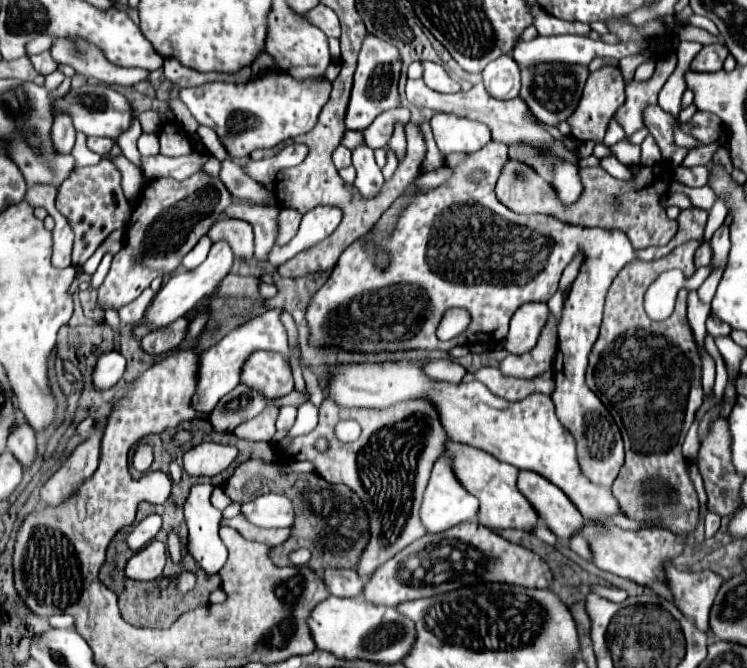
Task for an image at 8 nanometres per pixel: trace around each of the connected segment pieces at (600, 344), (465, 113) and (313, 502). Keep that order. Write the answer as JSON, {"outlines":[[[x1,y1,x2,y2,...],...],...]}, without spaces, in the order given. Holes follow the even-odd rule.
{"outlines":[[[688,241,676,247,670,255,646,263,646,261,630,261,626,265,626,273,620,273,606,295,604,321,600,327,600,337,594,343,590,353,590,365,586,371,586,385,598,395,598,399,612,413,616,425,620,427,624,447,626,447,626,463,620,469,612,485,614,497,618,497,618,505,622,505,622,513,638,523,646,523,646,527,674,529,676,533,694,533,700,521,700,505,694,485,686,471,686,459,682,455,682,441,688,433,698,407,702,405,702,369,700,357,694,345,694,335,686,319,686,297,688,291,679,291,676,299,674,315,666,321,652,321,646,317,642,299,646,289,656,277,668,269,678,265,686,269,686,277,690,277,694,267,694,251,700,247,698,241],[628,335,656,335,656,337,628,337],[646,479,662,479,670,483,676,491,676,503,662,509,646,509,640,507,638,489]],[[410,79,406,83,406,97,414,107,428,107,428,109,442,111,442,113,454,113,458,117,466,117,466,119,472,119,472,121,482,121,490,129,492,139,500,141,508,147,522,147,524,145,524,147,534,147,538,151,548,151,556,143,556,139,530,113,528,105,526,105,526,101,522,101,522,97,514,97,510,101,494,99,486,93,486,87,482,83,474,85,470,91,444,95,444,93,430,89,422,79,418,79,418,81]],[[258,459,244,461,242,465,236,467,234,475,224,485,224,493,232,501,238,501,238,503,244,503,244,501,248,501,248,499,252,499,260,493,266,493,266,491,286,495,286,497,290,497,290,501,294,501,296,521,290,527,290,537,282,545,270,549,270,559,276,565,284,567,284,565,288,565,288,553,290,551,306,547,312,553,312,559,308,561,308,567,314,569,316,573,322,573,328,567,354,569,358,559,360,559,360,553,364,551,364,547,368,543,368,521,366,521,366,511,362,507,362,501,346,485,326,483,316,473,280,475,278,467,280,467,280,463,276,463,276,461,274,463,264,463,264,461,258,461],[256,475,264,477,264,483,262,483,258,493,248,495,244,491,244,485]]]}

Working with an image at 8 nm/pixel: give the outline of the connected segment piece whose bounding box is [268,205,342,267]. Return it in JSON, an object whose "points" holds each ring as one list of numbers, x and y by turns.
{"points":[[332,205,314,207,302,217,300,229,288,245,284,247,274,245,274,249,268,253,268,261,272,263,272,267,278,267,280,263,292,259,296,253,326,239,338,227,340,221,342,221,342,211,338,207,332,207]]}

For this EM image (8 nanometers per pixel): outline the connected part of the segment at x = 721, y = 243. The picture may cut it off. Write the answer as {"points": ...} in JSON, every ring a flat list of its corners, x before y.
{"points":[[720,227,720,229,712,235,710,247,712,247,712,261,710,261,710,267,712,267,712,269,726,267,726,257,728,257,728,253,730,253,728,227]]}

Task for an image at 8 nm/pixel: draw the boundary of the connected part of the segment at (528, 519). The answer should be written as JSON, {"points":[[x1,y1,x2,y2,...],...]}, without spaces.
{"points":[[446,441,444,455,450,457,454,475,458,475,460,485,466,491,470,491,470,495,478,497,478,501,480,501,480,509,478,509,480,525,486,525,490,529,508,529,508,527,512,527,512,529,530,531,540,521,538,513,528,503,528,499,522,493,518,493,518,487,516,487,518,469,516,467,506,465,502,461,496,461,490,453,486,453,482,449,462,445,462,443,454,443,454,441]]}

